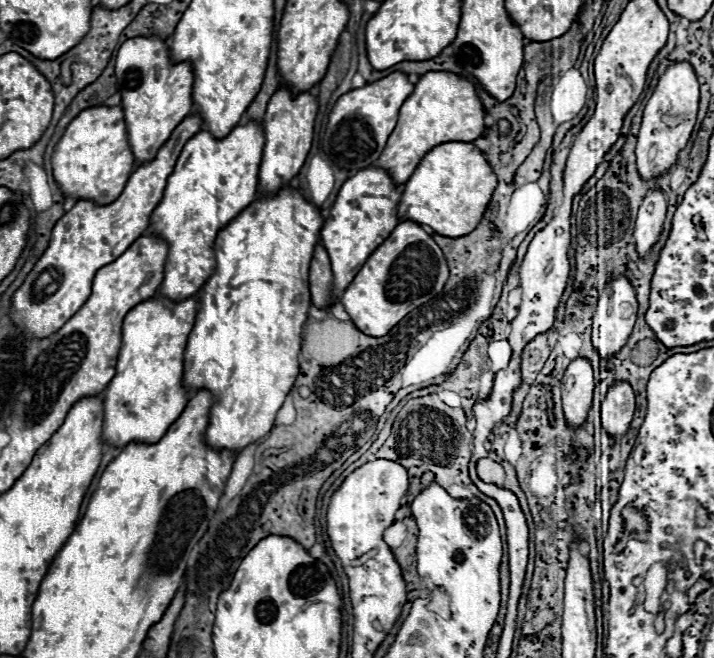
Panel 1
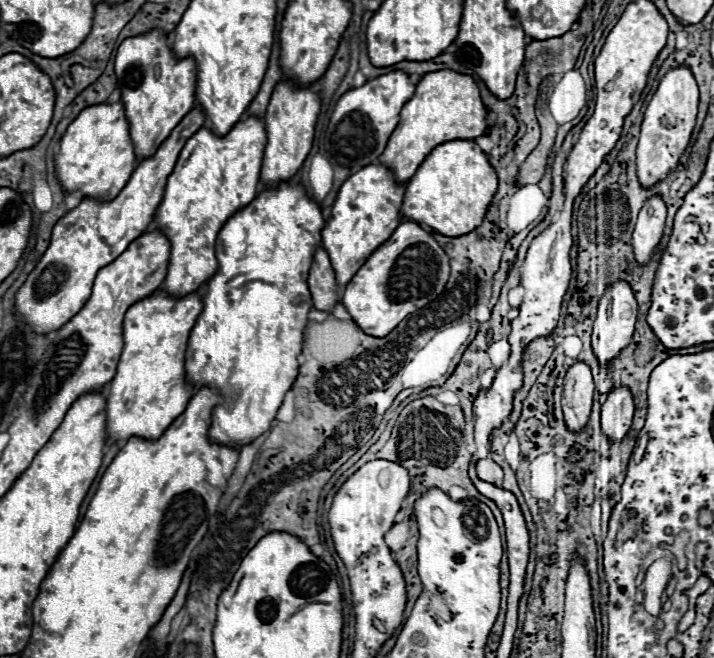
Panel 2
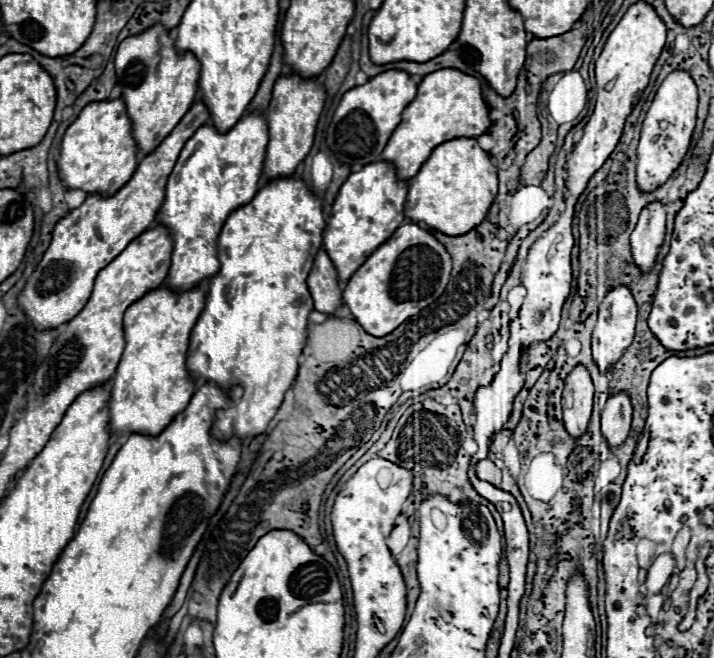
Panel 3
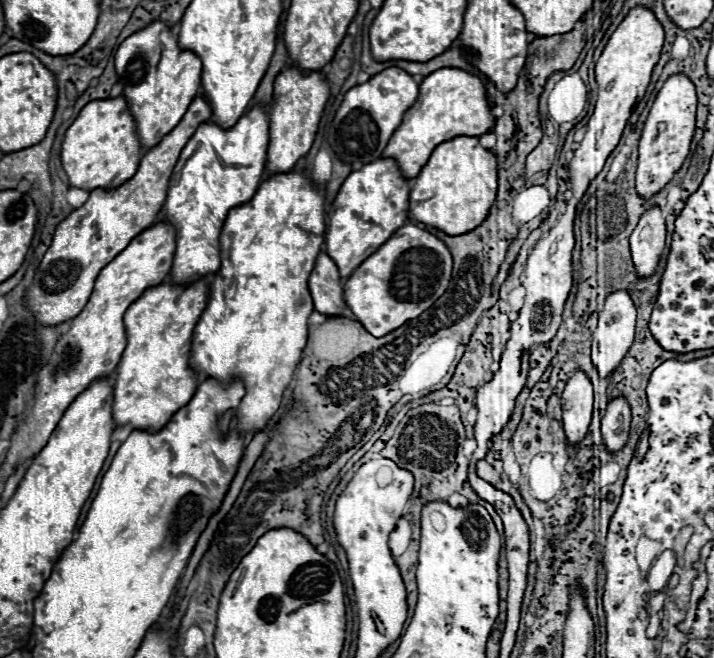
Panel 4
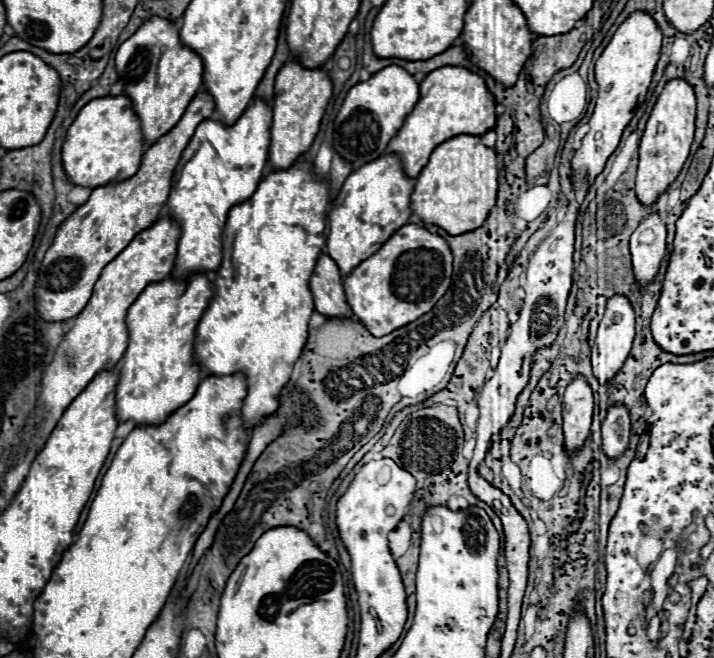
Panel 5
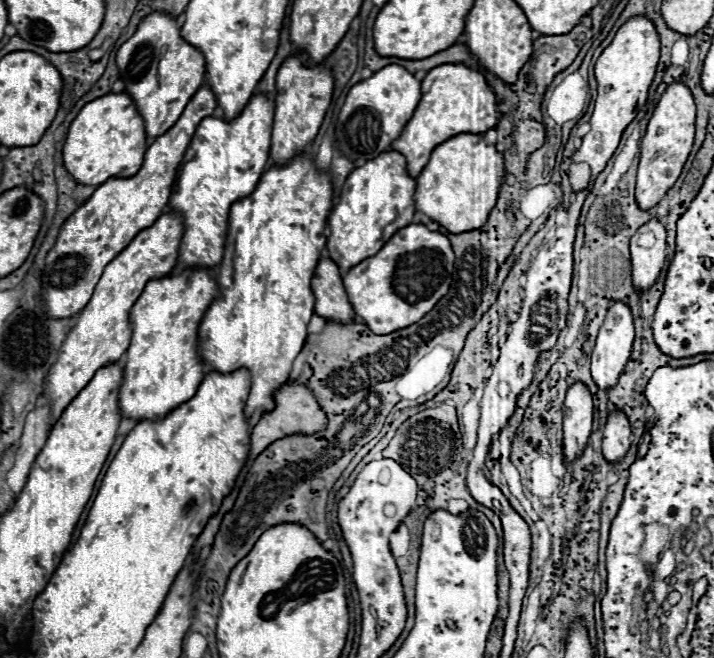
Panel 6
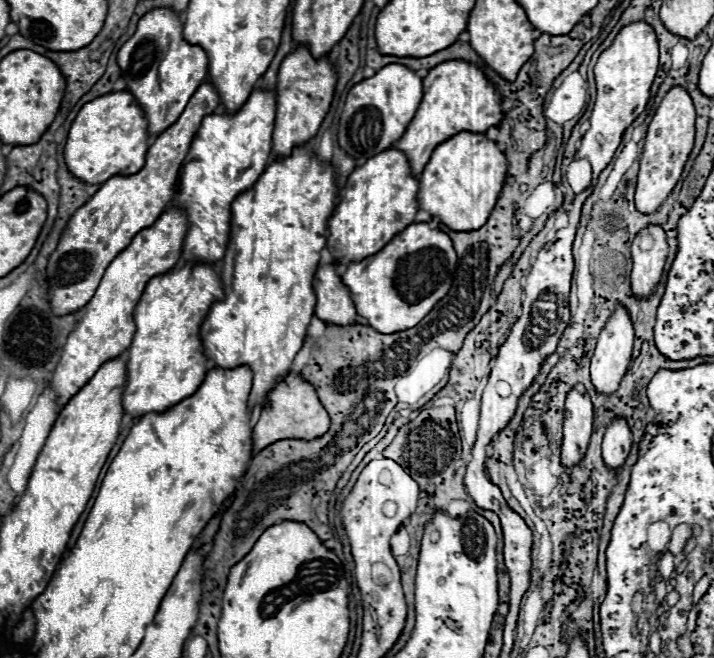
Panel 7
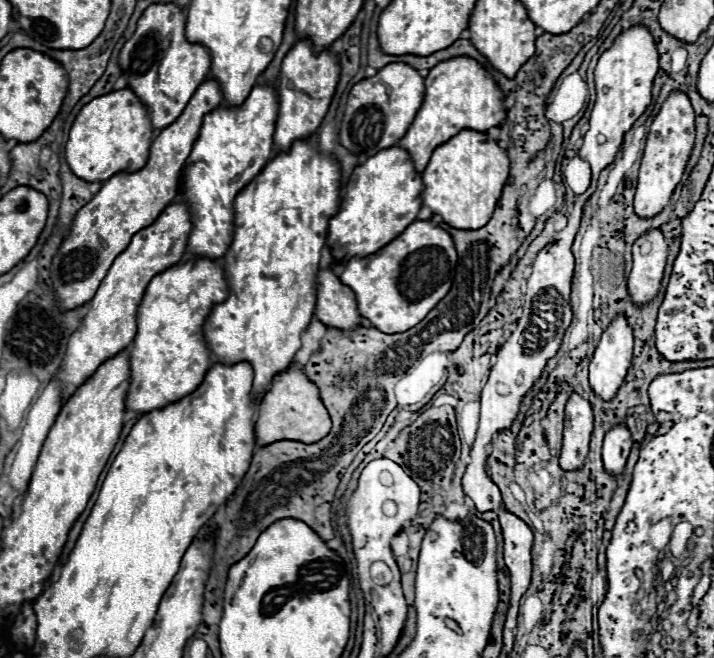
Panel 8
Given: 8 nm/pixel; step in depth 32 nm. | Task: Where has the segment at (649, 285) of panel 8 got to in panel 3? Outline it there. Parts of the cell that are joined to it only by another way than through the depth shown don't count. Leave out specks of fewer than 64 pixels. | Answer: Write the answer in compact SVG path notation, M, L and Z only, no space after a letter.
M652 202L642 210L640 220L630 236L632 256L636 266L642 272L650 272L652 266L656 264L656 256L660 254L660 248L664 244L664 234L666 234L664 220L666 220L666 214L662 204Z

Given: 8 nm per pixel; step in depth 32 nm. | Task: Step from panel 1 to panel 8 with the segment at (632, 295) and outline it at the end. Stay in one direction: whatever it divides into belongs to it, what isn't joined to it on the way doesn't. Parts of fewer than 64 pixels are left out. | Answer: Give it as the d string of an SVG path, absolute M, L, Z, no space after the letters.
M616 316L604 330L590 362L590 386L602 400L614 398L632 364L632 328L624 316Z

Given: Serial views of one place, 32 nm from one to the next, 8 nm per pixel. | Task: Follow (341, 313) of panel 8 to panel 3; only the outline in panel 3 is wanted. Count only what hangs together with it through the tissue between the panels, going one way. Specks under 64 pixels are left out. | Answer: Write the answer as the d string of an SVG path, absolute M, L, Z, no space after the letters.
M324 250L316 254L314 268L308 276L308 288L314 298L314 310L324 314L334 314L342 306L342 288L338 282L338 272Z

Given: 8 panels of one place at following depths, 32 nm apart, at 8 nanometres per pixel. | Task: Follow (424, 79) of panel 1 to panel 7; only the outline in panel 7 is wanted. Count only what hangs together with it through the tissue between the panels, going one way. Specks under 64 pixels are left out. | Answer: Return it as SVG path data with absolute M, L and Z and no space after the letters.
M450 60L434 66L424 78L424 98L422 104L408 124L404 136L394 142L394 148L402 150L412 166L414 174L420 174L428 164L432 150L452 138L458 132L486 132L492 126L498 126L504 118L500 108L502 98L496 92L494 84L486 78L486 74L472 62L466 60Z

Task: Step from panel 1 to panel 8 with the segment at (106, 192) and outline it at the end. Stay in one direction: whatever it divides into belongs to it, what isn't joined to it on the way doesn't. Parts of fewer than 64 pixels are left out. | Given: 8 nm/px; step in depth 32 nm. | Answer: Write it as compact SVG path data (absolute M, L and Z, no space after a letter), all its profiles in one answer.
M114 90L88 102L76 116L66 144L66 162L86 182L104 182L118 172L140 170L150 154L152 126L148 106L130 90Z

